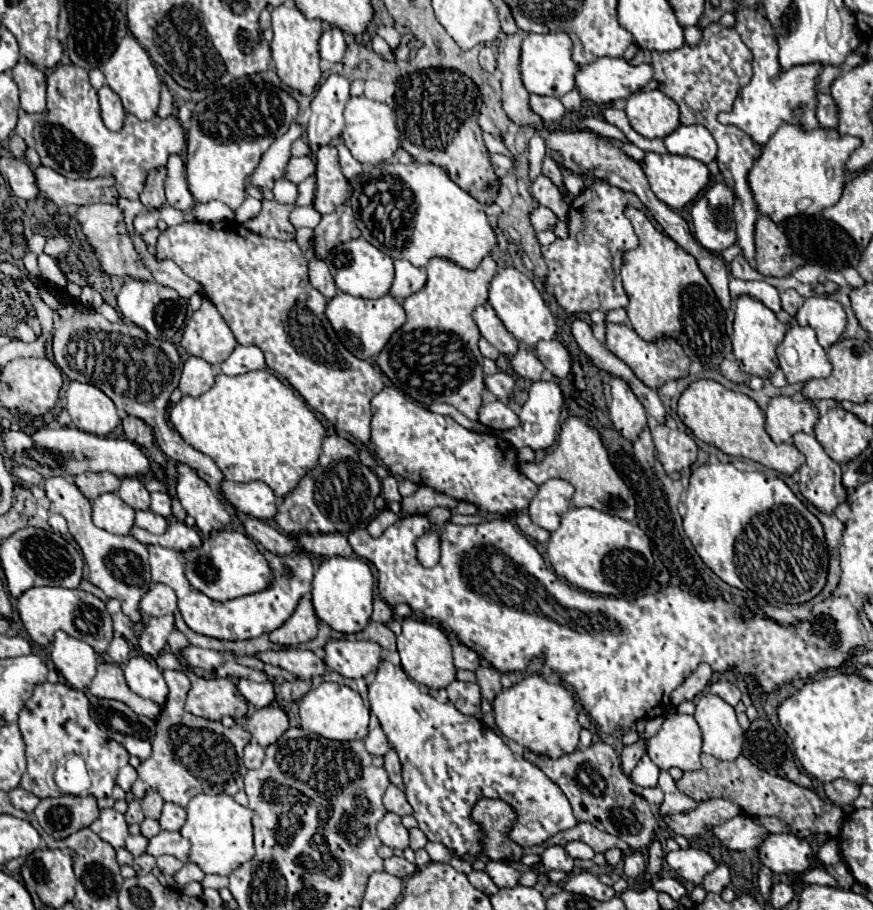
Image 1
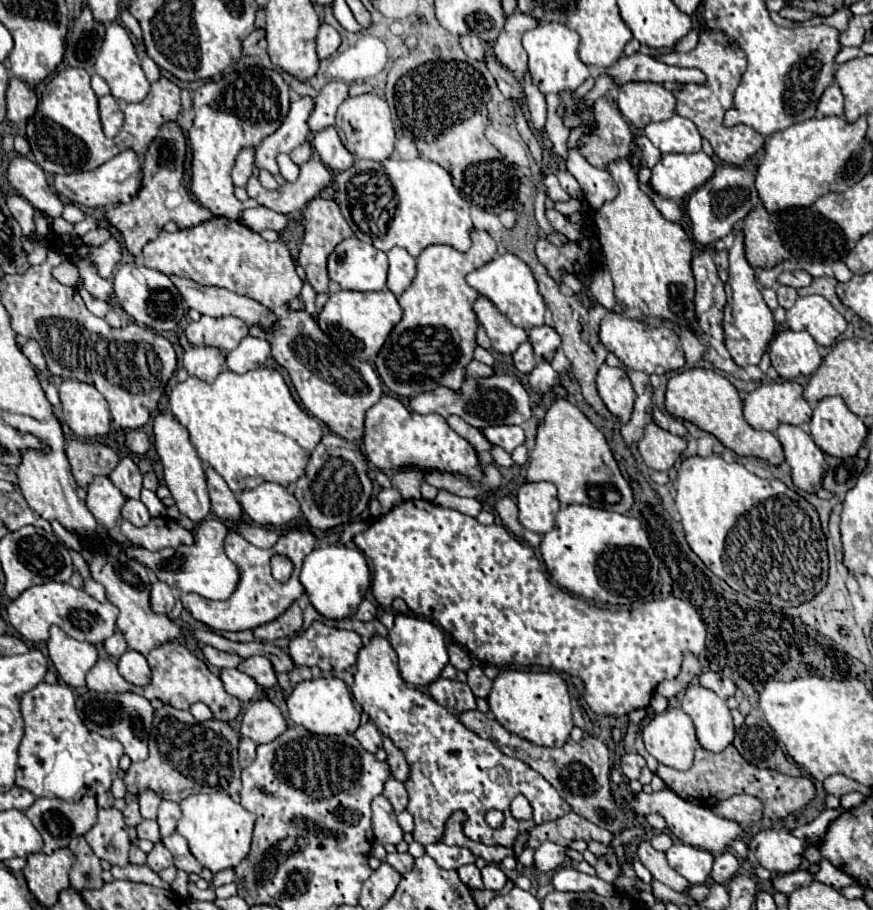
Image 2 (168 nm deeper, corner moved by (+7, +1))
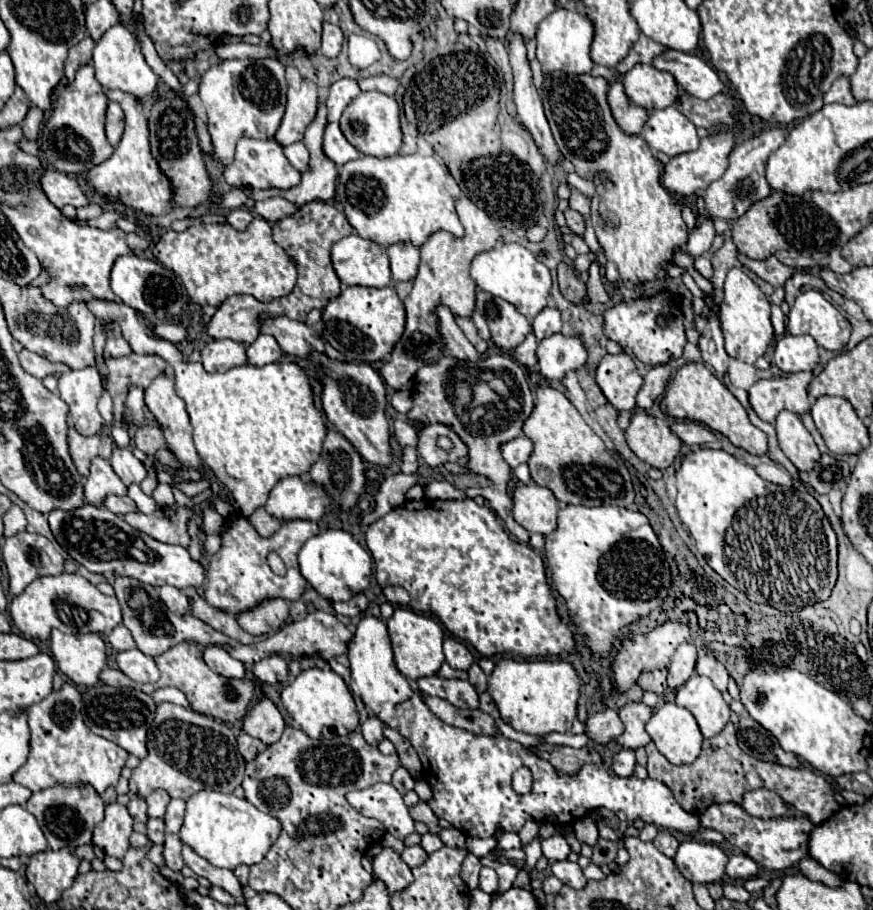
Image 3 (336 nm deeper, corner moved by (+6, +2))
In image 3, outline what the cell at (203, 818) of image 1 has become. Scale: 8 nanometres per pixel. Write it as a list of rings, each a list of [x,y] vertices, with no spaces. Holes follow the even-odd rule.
[[[202,790],[200,794],[194,794],[186,800],[186,818],[180,830],[180,838],[212,866],[234,870],[238,864],[252,866],[260,862],[272,842],[278,838],[280,828],[282,826],[276,818],[260,812],[246,798]]]

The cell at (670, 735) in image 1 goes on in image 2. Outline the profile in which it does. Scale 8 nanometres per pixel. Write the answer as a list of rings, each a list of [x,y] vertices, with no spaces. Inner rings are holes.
[[[669,707],[669,711],[663,711],[663,713],[655,715],[645,725],[645,729],[643,729],[643,743],[645,743],[647,751],[661,765],[669,765],[669,767],[679,769],[679,771],[687,771],[693,765],[695,749],[699,747],[691,717],[683,709],[677,709],[677,707]]]

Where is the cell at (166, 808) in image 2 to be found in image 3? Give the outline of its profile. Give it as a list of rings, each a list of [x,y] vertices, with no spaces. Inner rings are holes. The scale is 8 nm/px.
[[[170,800],[168,804],[168,810],[166,810],[166,832],[178,832],[182,822],[184,822],[184,800]]]

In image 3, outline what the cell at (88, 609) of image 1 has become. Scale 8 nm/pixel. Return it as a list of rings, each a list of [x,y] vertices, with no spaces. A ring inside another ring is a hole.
[[[62,572],[60,576],[42,576],[34,580],[20,596],[12,598],[8,610],[18,630],[26,638],[38,638],[38,640],[48,640],[52,628],[58,628],[68,634],[88,634],[88,632],[110,634],[114,626],[122,622],[122,608],[114,596],[104,596],[94,584],[90,584],[80,574],[66,574],[66,572]]]

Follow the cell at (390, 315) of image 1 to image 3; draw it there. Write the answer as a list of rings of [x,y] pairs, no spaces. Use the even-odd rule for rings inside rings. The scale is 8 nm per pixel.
[[[348,286],[338,298],[334,298],[322,312],[322,336],[336,350],[340,350],[350,362],[372,364],[376,360],[388,360],[392,348],[404,334],[406,312],[396,290],[386,288],[366,288]]]

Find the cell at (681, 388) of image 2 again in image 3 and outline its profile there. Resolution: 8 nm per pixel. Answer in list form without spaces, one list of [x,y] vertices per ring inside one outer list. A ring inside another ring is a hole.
[[[684,364],[674,374],[672,382],[668,384],[668,390],[664,398],[660,400],[660,410],[666,416],[678,418],[678,420],[694,420],[702,422],[708,428],[724,434],[734,446],[744,448],[750,454],[762,456],[768,452],[768,438],[762,430],[758,430],[744,410],[744,406],[738,402],[738,398],[712,374],[712,370],[704,364]]]

